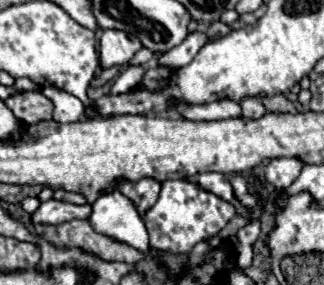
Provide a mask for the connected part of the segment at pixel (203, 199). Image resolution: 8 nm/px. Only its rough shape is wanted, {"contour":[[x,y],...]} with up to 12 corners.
{"contour":[[164,180],[144,216],[152,250],[178,254],[234,218],[230,202]]}

